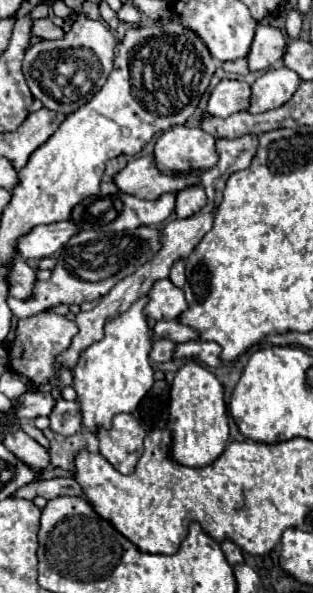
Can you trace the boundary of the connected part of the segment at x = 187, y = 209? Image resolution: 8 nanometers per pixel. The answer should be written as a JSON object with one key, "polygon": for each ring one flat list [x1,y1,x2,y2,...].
{"polygon":[[201,186,187,188,177,194,177,204,175,204,175,214,177,218,189,218,197,214,203,206,207,204,207,196]]}

